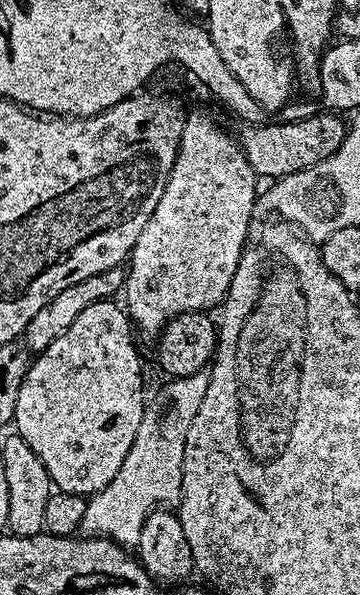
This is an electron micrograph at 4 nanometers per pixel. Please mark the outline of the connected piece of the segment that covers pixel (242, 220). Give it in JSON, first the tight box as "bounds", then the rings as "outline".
{"bounds":[123,112,259,334],"outline":[[[190,112],[185,119],[177,158],[171,167],[171,175],[163,187],[163,195],[159,195],[159,203],[155,203],[155,211],[151,215],[151,219],[147,219],[147,227],[143,227],[139,239],[133,244],[133,252],[130,253],[127,258],[127,266],[129,265],[129,269],[127,268],[127,272],[125,273],[125,283],[123,286],[123,298],[125,297],[126,301],[124,301],[124,304],[127,306],[127,312],[132,324],[136,326],[140,332],[142,329],[145,333],[158,334],[161,330],[164,330],[165,324],[168,323],[172,317],[178,317],[181,313],[209,311],[212,310],[212,305],[220,306],[222,302],[224,302],[225,295],[229,292],[229,284],[235,275],[237,264],[241,258],[241,250],[245,248],[251,236],[249,224],[253,221],[253,204],[257,201],[257,184],[259,184],[259,178],[257,174],[253,172],[253,168],[247,163],[245,153],[241,150],[240,144],[238,144],[234,138],[232,141],[207,114]]]}

